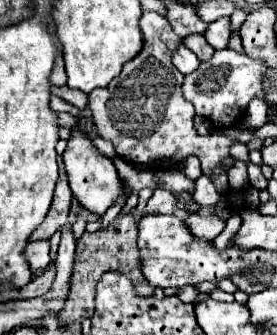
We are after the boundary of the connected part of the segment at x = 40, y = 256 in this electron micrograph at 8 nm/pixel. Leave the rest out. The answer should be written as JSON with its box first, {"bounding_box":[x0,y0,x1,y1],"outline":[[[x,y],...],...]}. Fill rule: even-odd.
{"bounding_box":[24,241,50,275],"outline":[[[34,241],[28,243],[24,249],[24,257],[32,269],[32,275],[38,275],[42,269],[50,265],[50,243],[48,241]]]}

